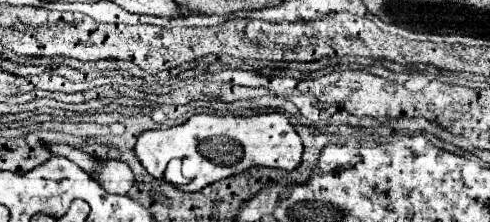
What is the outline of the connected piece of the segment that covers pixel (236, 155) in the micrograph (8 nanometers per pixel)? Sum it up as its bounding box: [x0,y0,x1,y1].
[134,113,302,191]

